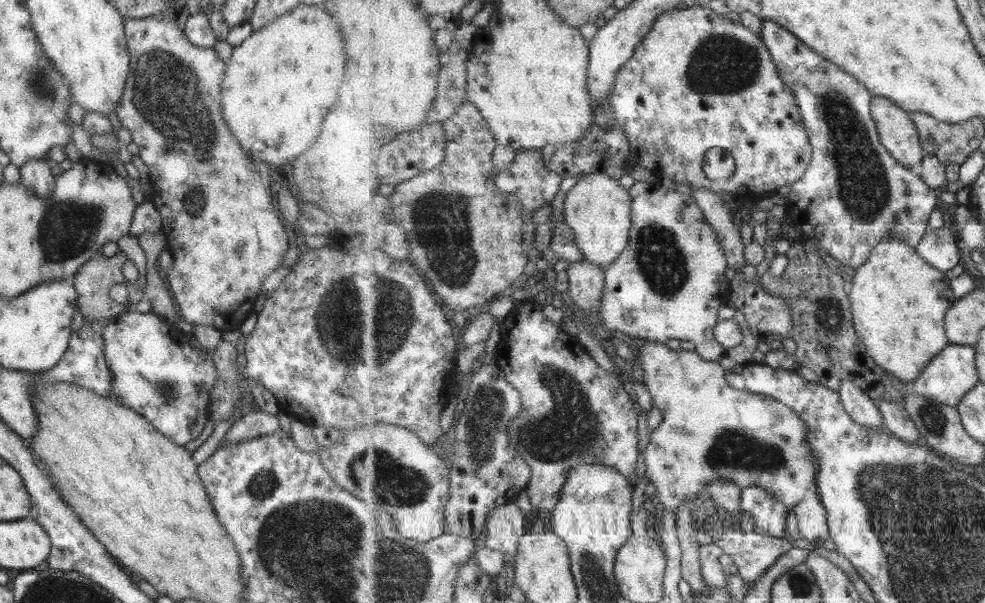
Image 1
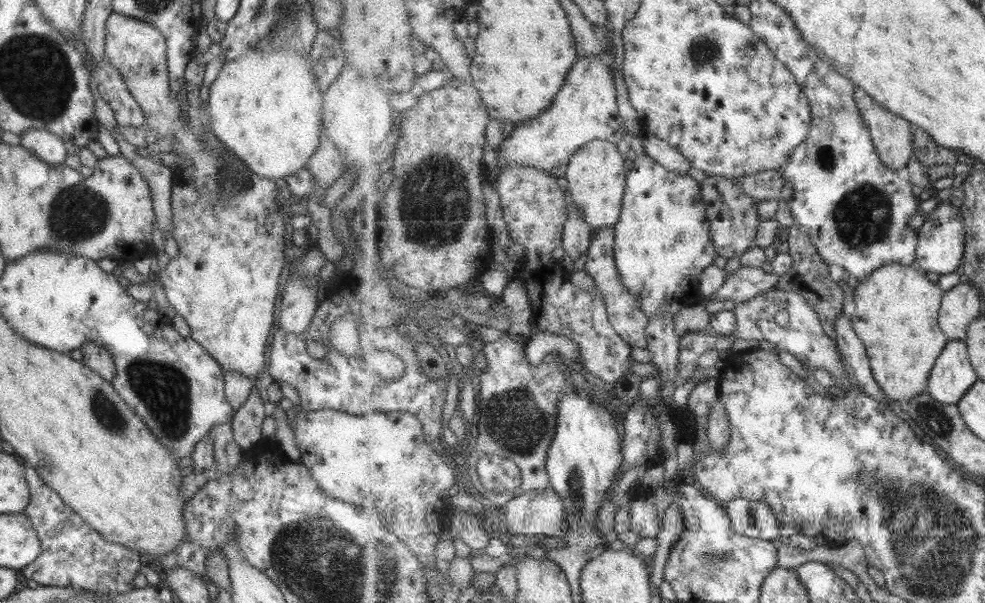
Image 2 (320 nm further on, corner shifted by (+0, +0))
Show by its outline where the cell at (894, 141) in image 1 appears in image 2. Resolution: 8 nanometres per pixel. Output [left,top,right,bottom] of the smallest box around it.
[855,87,914,172]

